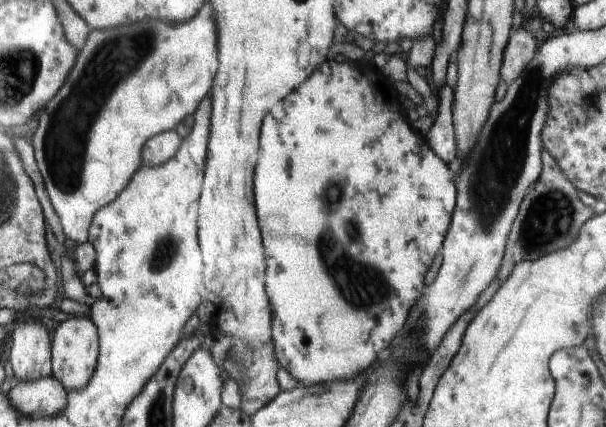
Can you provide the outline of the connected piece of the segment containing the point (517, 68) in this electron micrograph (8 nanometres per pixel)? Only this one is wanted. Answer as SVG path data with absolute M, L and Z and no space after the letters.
M521 27L512 31L510 44L504 53L504 64L501 68L501 80L510 85L536 55L535 34Z

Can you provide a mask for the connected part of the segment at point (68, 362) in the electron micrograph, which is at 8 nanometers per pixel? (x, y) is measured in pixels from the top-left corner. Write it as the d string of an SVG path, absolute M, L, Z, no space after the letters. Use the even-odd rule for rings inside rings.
M90 316L64 317L53 340L53 372L70 391L82 391L93 380L101 359L101 330Z

